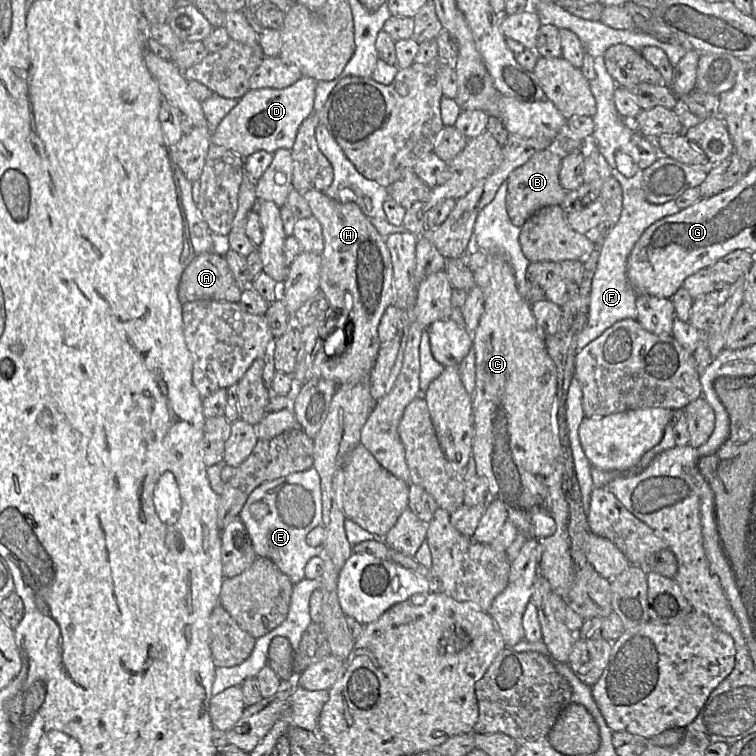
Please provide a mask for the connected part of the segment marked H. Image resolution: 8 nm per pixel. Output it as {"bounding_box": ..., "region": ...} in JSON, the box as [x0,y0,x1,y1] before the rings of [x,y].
{"bounding_box":[303,190,394,385],"region":[[[309,190],[303,194],[310,206],[312,215],[319,221],[324,238],[324,249],[321,253],[320,291],[325,294],[331,320],[342,318],[344,321],[344,350],[338,355],[328,355],[323,349],[322,364],[331,366],[329,378],[322,376],[318,365],[312,365],[312,377],[333,380],[337,385],[354,384],[369,377],[381,349],[378,326],[386,308],[394,304],[394,279],[391,255],[384,238],[371,223],[360,207],[354,202],[342,203],[330,198],[324,192]]]}

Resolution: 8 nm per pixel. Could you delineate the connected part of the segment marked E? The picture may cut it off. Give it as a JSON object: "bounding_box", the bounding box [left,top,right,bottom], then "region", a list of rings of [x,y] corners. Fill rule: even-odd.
{"bounding_box":[239,467,323,584],"region":[[[314,467],[261,484],[249,495],[239,517],[249,532],[257,556],[272,560],[294,584],[305,579],[305,567],[308,561],[323,555],[323,545],[312,547],[306,541],[308,533],[323,523],[320,476]],[[256,502],[261,502],[269,508],[268,513],[261,520],[255,520],[251,515],[250,508]]]}

